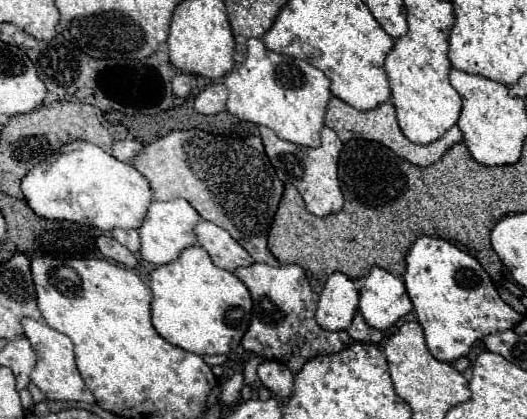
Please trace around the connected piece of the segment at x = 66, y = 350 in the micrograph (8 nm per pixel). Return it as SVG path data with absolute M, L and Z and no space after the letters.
M23 318L23 332L29 338L35 354L37 354L37 364L31 372L31 382L45 394L45 398L49 400L77 400L77 402L95 402L95 398L91 396L91 392L87 390L87 386L81 380L81 374L75 366L75 356L73 356L73 344L71 340L49 328L45 322L37 322L31 318Z

